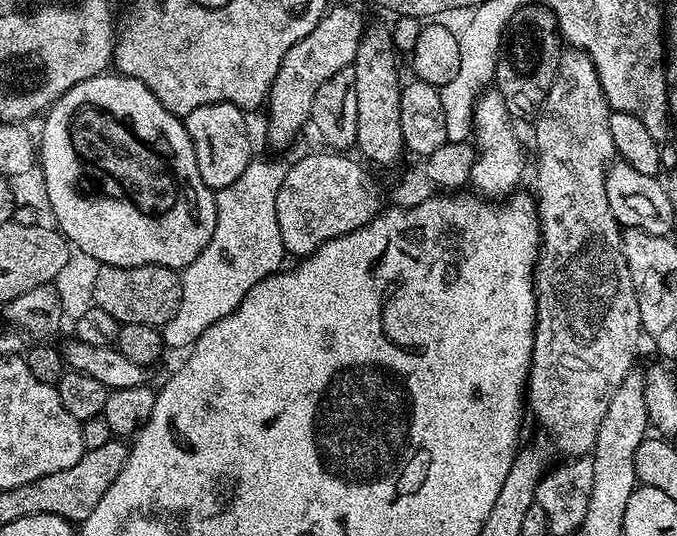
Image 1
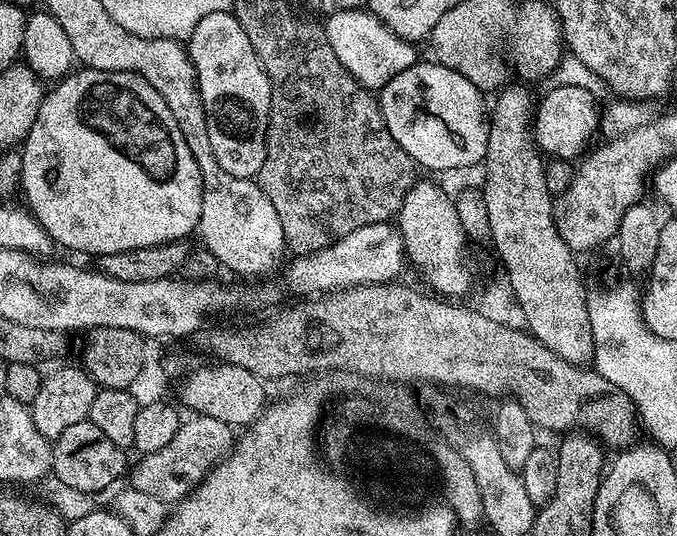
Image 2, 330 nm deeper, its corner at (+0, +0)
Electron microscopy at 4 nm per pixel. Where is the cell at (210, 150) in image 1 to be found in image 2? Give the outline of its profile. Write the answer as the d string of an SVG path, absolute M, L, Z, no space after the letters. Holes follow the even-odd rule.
M231 12L208 14L206 18L202 18L202 22L198 22L198 26L194 26L186 41L186 47L196 71L202 106L206 110L206 131L210 133L210 142L214 149L214 158L218 158L218 166L222 166L226 174L234 174L234 178L252 180L259 177L260 167L266 158L272 91L270 82L258 62L258 54L254 54L254 46L250 46L250 38L246 38L246 30L242 30L242 22L238 22L238 18Z

